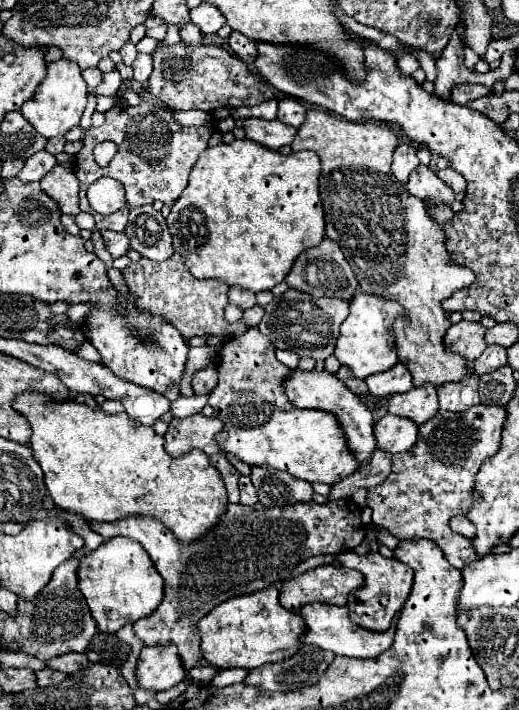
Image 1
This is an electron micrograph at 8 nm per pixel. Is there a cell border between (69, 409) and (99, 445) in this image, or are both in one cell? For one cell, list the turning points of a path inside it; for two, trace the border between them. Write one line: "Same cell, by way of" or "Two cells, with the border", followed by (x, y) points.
Same cell, by way of (85, 427)

